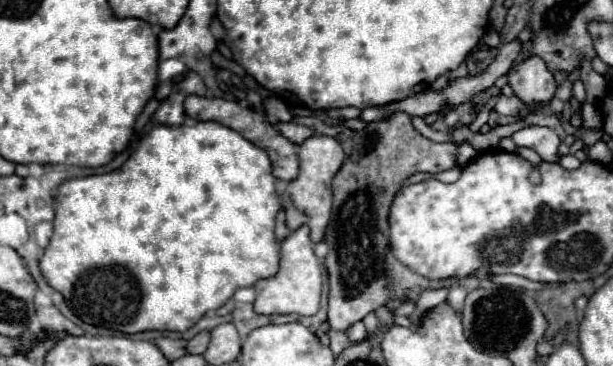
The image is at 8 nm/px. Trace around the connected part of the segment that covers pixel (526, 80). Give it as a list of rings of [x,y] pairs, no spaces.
[[[529,57],[517,63],[509,75],[509,85],[525,105],[547,105],[557,89],[553,73],[547,71],[539,57]]]

